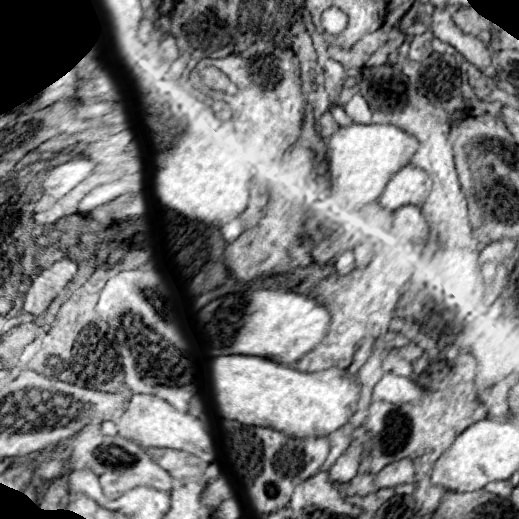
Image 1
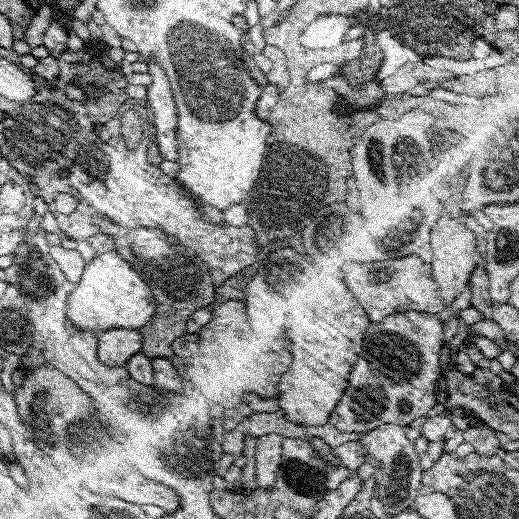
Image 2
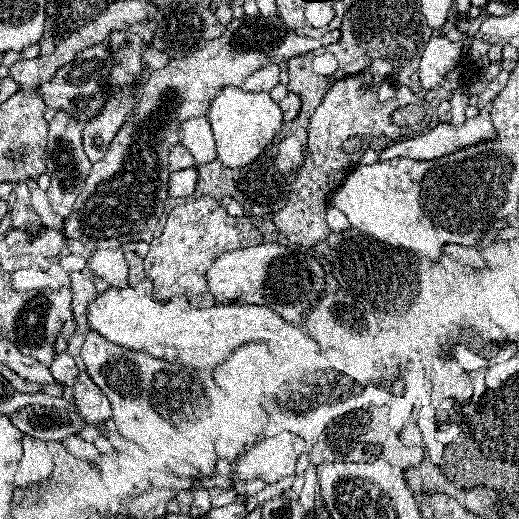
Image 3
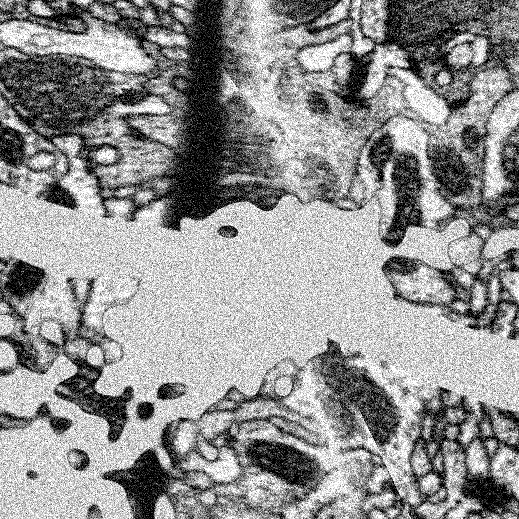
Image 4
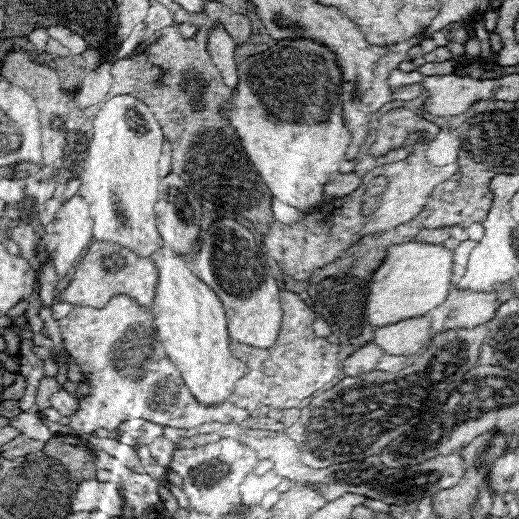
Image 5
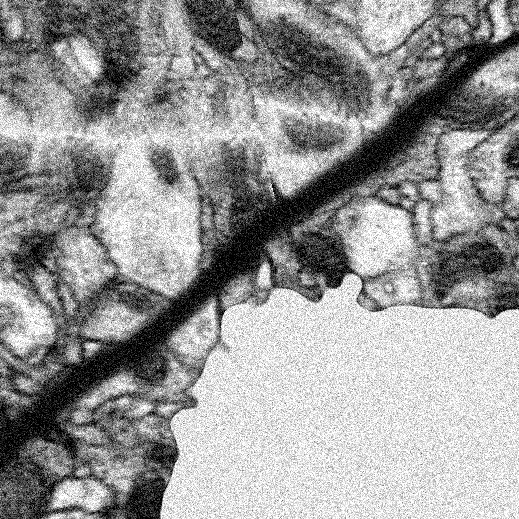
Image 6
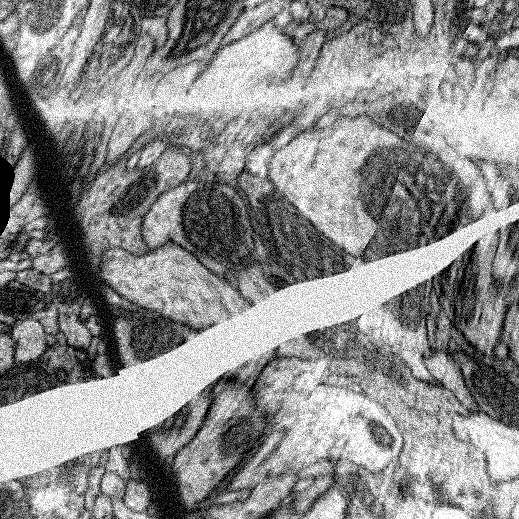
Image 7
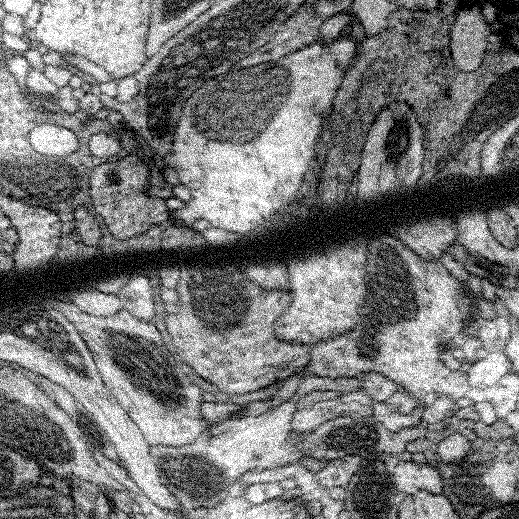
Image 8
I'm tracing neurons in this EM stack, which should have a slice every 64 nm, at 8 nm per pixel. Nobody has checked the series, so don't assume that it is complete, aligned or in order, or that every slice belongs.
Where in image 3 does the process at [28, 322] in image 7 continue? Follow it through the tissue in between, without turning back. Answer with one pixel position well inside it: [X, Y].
[36, 459]

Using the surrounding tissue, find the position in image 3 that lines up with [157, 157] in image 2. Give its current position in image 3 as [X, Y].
[376, 143]

